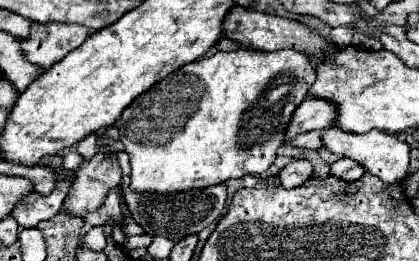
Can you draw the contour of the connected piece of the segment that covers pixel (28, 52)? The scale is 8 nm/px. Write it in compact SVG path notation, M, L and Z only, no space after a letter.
M33 24L29 38L21 40L21 44L27 60L47 70L71 50L75 50L87 36L89 28L79 24Z

